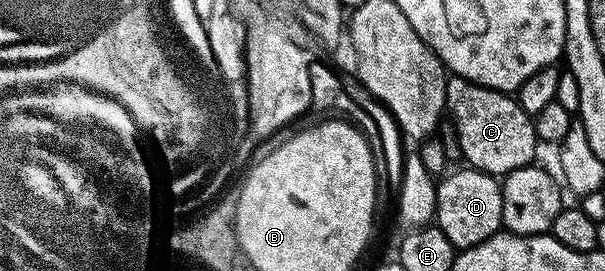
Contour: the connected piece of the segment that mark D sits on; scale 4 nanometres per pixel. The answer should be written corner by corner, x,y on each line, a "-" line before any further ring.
461,168
455,173
447,172
436,185
436,224
444,231
444,235
448,235
458,251
484,243
484,239
503,228
502,187
499,178
493,173
481,173
478,169

